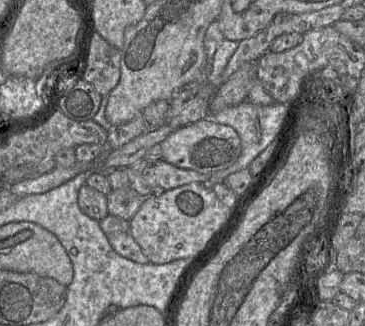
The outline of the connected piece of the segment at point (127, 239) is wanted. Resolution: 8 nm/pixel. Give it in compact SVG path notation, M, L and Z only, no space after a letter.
M107 215L99 221L99 225L111 247L120 256L136 263L146 264L150 262L134 240L128 220Z

